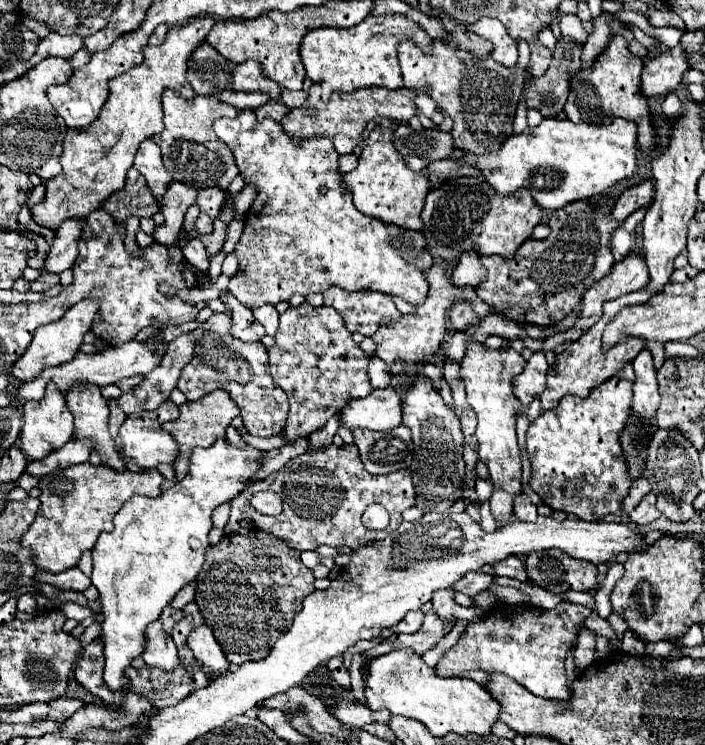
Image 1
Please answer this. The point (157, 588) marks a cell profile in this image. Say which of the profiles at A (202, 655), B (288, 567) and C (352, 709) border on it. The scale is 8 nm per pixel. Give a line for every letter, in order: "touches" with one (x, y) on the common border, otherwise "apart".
A: apart
B: touches (203, 563)
C: apart

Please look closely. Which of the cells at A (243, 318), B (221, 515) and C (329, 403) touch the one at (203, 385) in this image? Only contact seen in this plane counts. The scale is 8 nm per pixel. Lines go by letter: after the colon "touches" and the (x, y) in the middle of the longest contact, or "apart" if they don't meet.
A: touches (238, 337)
B: apart
C: touches (279, 387)

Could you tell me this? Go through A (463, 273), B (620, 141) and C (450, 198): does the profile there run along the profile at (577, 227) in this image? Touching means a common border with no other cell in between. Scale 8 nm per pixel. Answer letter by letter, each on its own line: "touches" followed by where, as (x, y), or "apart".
A: touches (484, 268)
B: touches (570, 203)
C: touches (504, 257)

